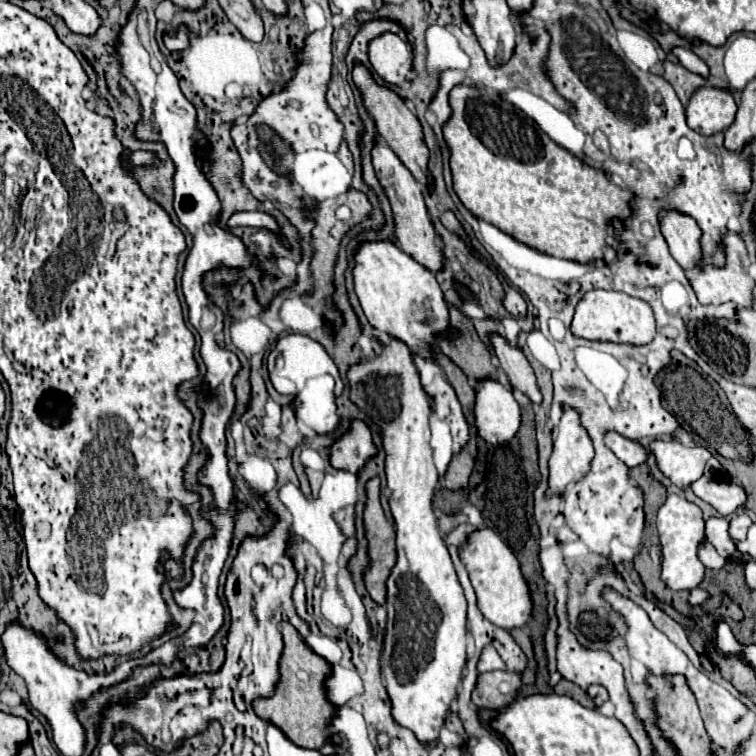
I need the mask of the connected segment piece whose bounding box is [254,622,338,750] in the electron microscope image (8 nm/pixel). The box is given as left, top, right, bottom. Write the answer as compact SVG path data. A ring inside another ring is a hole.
M282 622L280 632L284 636L284 652L280 660L282 680L272 698L254 700L254 710L262 720L278 726L294 744L310 750L322 750L326 744L332 744L332 734L328 732L328 726L334 718L334 712L338 710L328 700L324 686L330 674L330 664L306 646L304 638L290 622Z

